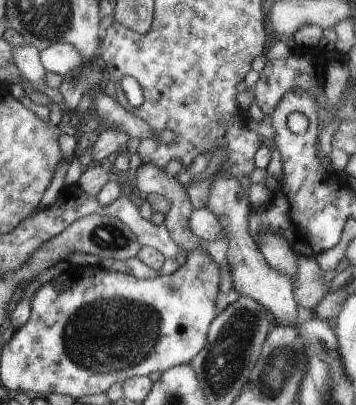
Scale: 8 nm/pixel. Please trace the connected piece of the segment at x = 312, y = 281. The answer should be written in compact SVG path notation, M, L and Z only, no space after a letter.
M297 256L298 272L293 277L293 295L296 305L313 309L329 291L329 281L323 280L321 270L313 256Z

